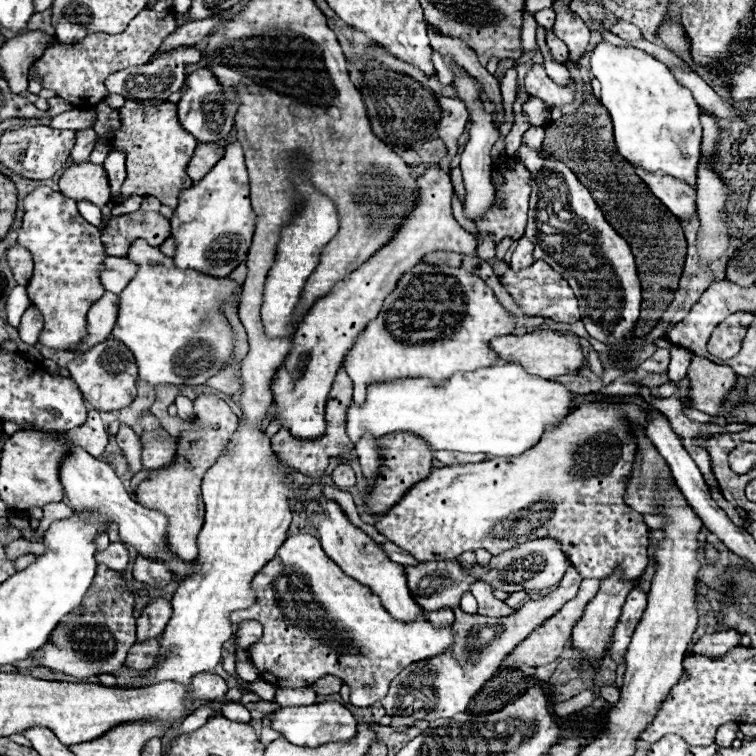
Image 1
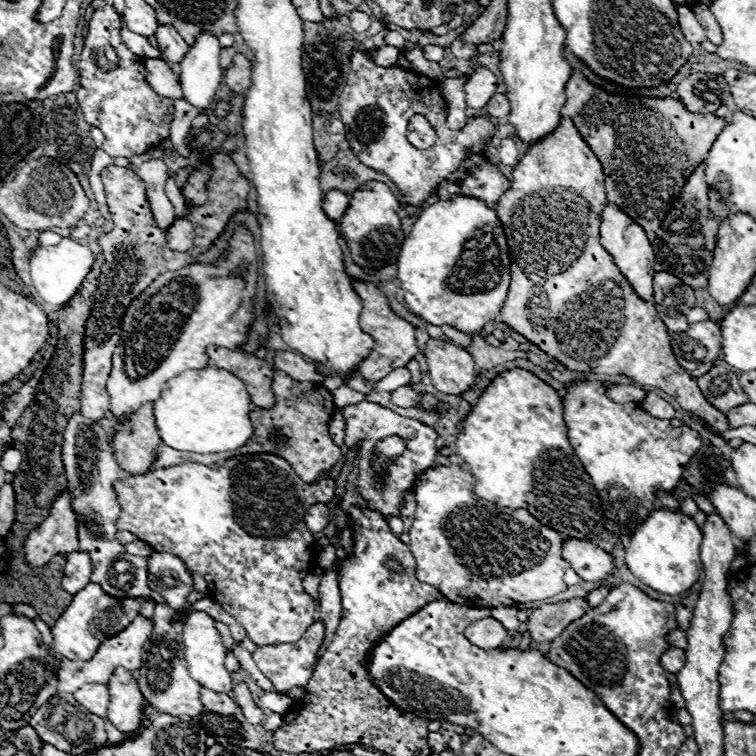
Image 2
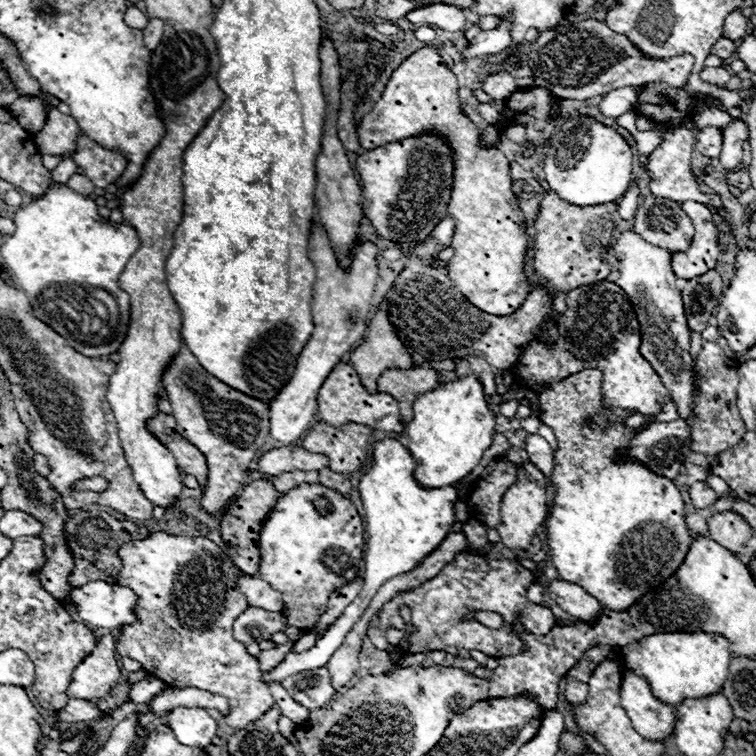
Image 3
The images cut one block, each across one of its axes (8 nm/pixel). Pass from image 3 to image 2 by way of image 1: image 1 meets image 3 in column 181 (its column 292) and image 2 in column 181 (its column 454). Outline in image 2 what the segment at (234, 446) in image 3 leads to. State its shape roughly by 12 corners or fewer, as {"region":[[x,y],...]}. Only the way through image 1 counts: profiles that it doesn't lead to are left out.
{"region":[[174,220],[166,230],[170,250],[194,248],[194,228],[188,220]]}

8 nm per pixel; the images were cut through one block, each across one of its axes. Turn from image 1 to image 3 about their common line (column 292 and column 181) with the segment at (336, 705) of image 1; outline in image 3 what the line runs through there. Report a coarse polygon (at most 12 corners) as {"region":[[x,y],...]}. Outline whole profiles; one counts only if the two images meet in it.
{"region":[[172,708],[166,720],[178,742],[206,748],[216,722],[204,708]]}

